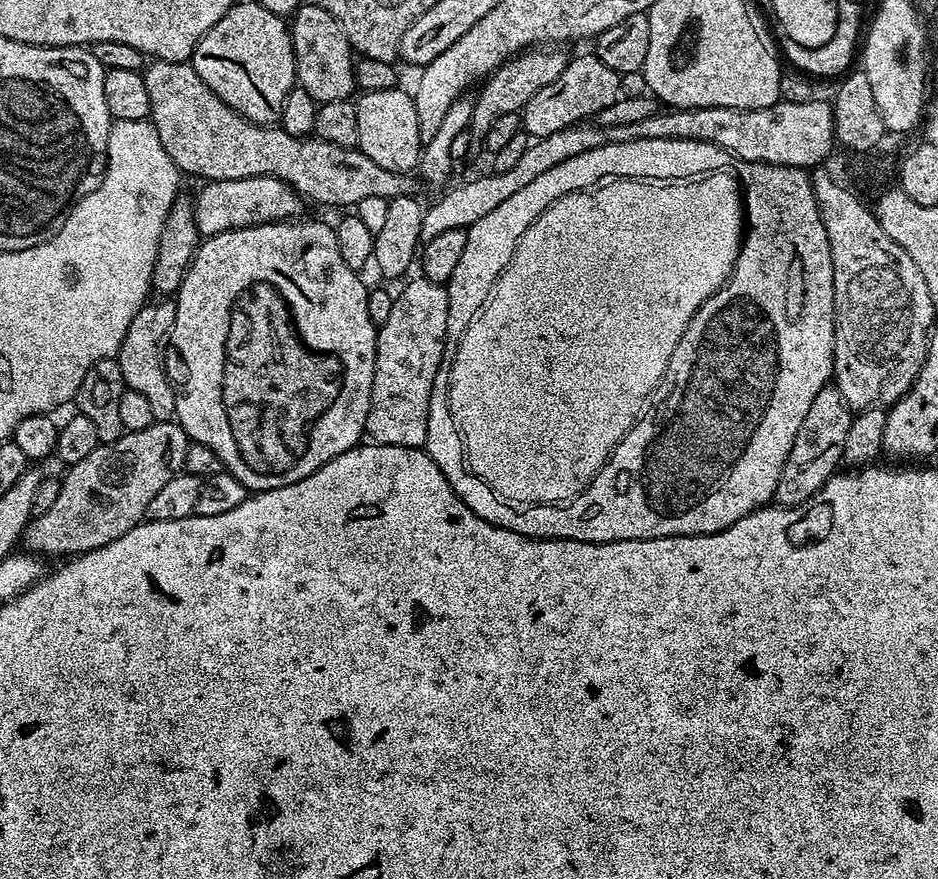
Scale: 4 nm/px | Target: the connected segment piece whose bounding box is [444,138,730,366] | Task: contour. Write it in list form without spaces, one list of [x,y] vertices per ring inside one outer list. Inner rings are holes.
[[[642,138],[630,142],[614,142],[606,146],[598,146],[598,150],[586,150],[586,154],[577,154],[574,158],[566,158],[559,166],[546,170],[534,182],[530,182],[522,190],[517,190],[511,198],[506,198],[496,209],[490,210],[483,218],[478,218],[466,230],[466,246],[462,249],[462,258],[454,265],[454,274],[450,274],[447,282],[448,301],[446,302],[446,338],[444,340],[444,364],[450,366],[456,357],[462,334],[466,334],[466,326],[480,313],[481,306],[486,302],[498,274],[506,270],[522,234],[530,230],[533,222],[541,216],[558,198],[571,192],[580,192],[584,188],[595,188],[597,184],[609,178],[623,178],[625,180],[691,180],[703,176],[713,170],[724,170],[729,167],[730,157],[717,144],[691,140],[690,138]]]

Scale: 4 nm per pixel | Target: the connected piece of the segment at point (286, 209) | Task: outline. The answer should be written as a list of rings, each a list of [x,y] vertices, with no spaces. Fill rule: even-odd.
[[[255,176],[237,180],[209,180],[194,196],[192,209],[201,237],[207,238],[235,228],[249,228],[251,224],[272,224],[276,220],[290,220],[301,215],[302,197],[276,176]]]

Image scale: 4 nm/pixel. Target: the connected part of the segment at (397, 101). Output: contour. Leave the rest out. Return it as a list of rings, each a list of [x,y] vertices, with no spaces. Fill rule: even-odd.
[[[397,86],[390,90],[365,92],[355,101],[358,110],[358,147],[386,170],[412,174],[420,163],[422,145],[418,134],[418,110],[412,101],[411,91],[403,92]]]

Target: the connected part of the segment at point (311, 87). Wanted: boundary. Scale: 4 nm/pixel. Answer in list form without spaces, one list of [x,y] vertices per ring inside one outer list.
[[[314,2],[301,3],[290,17],[290,31],[298,87],[306,90],[317,105],[349,99],[353,95],[351,92],[357,91],[354,49],[334,14],[330,14],[330,10],[322,10],[322,6]]]

